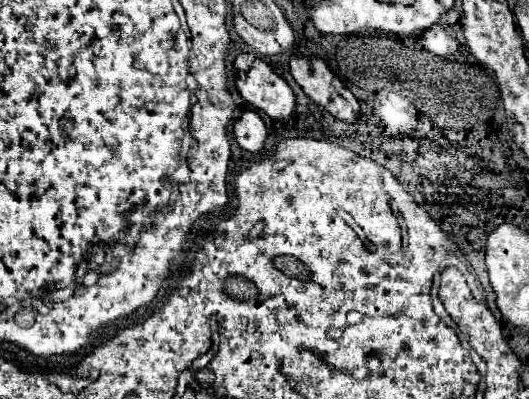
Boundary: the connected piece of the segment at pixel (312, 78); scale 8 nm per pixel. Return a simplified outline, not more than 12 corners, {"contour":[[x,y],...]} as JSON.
{"contour":[[292,57],[302,91],[344,123],[356,123],[360,103],[320,59]]}

